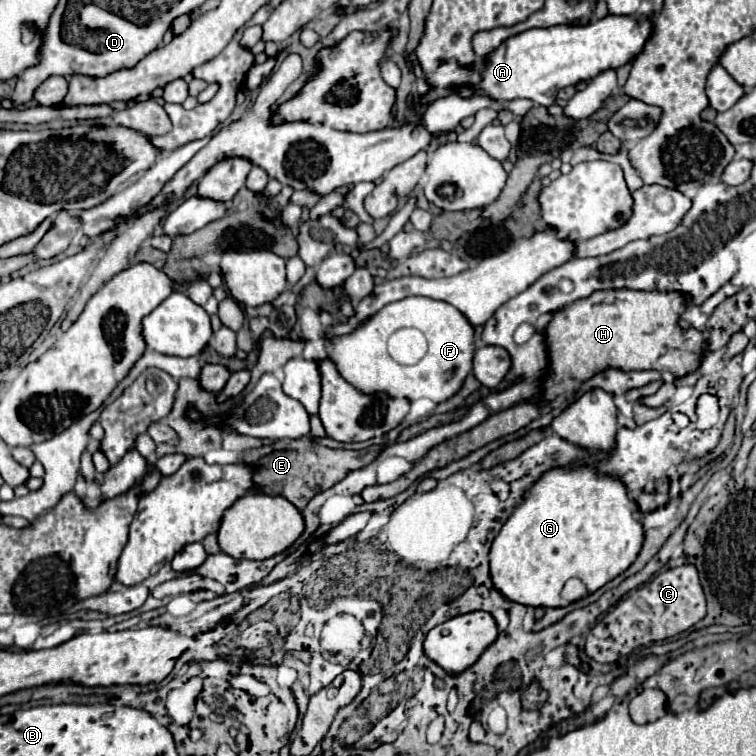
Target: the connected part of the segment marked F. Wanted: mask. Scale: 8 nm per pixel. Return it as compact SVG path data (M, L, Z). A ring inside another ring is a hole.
M411 296L387 304L373 318L365 320L355 332L347 336L307 342L303 358L305 360L331 358L339 374L365 394L387 392L393 398L409 398L409 400L429 398L433 402L443 402L461 388L465 376L471 372L473 350L475 350L473 326L455 306L425 296ZM405 326L419 328L429 342L427 354L415 366L401 366L387 352L389 336Z

